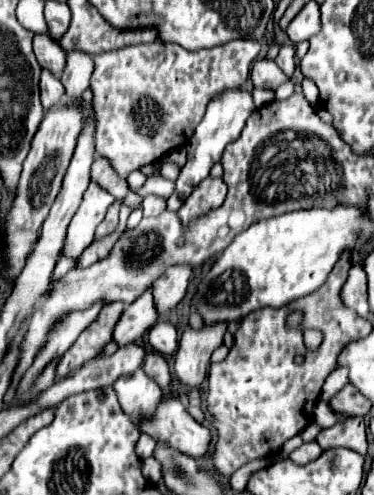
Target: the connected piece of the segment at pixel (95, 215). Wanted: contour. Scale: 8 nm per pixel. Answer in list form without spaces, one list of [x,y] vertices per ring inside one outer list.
[[[90,183],[90,187],[84,193],[84,201],[78,207],[76,215],[72,217],[66,233],[66,245],[62,247],[62,255],[70,259],[78,259],[82,251],[94,241],[96,227],[102,223],[108,207],[116,199],[104,191],[98,189],[96,183]]]

